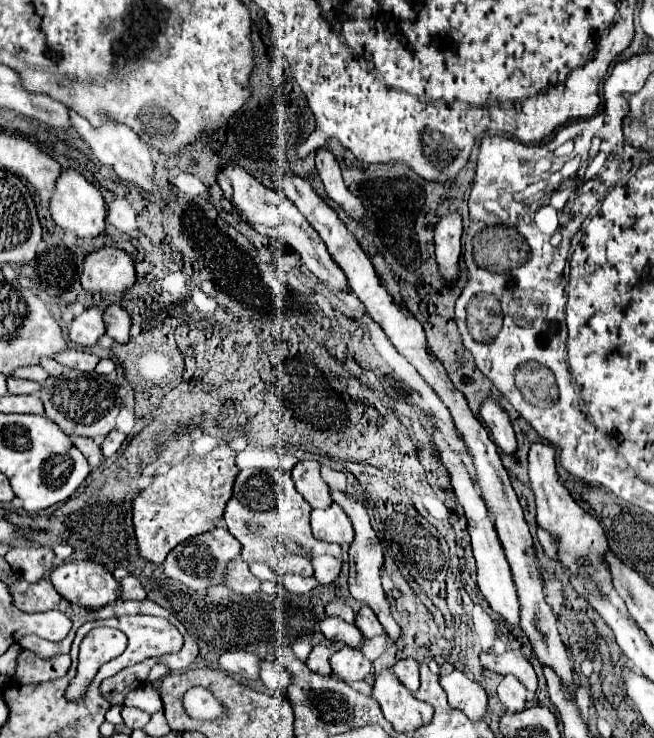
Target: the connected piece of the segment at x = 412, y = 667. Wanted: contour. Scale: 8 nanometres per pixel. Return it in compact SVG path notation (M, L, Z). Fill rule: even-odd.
M405 658L405 660L399 660L395 666L393 666L393 674L399 678L399 682L409 688L411 692L417 692L419 690L419 664L413 660L413 658Z

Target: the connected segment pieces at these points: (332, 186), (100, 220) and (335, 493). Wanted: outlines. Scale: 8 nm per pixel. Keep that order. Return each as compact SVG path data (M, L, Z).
M327 146L319 148L315 152L315 164L317 164L317 170L319 170L319 176L325 184L325 190L329 194L331 200L335 200L347 214L351 214L353 218L363 218L363 206L361 206L361 200L357 200L343 184L343 178L341 178L341 168L335 160L335 156L331 154L331 150Z
M67 168L59 174L55 190L51 194L51 218L63 230L75 232L79 238L93 238L105 228L105 202L101 192L75 168Z
M329 490L329 492L331 492L333 502L337 502L337 504L347 512L347 516L351 518L353 528L355 528L355 540L351 542L351 548L349 548L349 568L351 568L351 570L349 570L349 592L351 592L353 598L355 598L355 592L357 592L357 598L355 598L355 600L367 604L367 606L375 612L375 616L379 618L379 622L381 622L381 626L385 628L387 636L389 636L393 642L397 642L399 636L401 636L401 628L399 628L397 622L393 620L389 600L387 600L387 596L385 596L385 592L383 592L383 588L381 588L379 568L381 568L381 564L383 564L383 548L381 548L381 542L379 542L375 530L371 528L367 508L365 508L365 504L363 504L357 496L353 496L353 494L349 494L349 492L339 492L339 490Z

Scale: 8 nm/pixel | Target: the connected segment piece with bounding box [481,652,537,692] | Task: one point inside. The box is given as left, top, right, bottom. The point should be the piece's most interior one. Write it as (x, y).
(509, 663)

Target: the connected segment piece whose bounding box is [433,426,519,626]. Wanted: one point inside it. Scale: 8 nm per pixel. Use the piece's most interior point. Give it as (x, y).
(494, 579)

